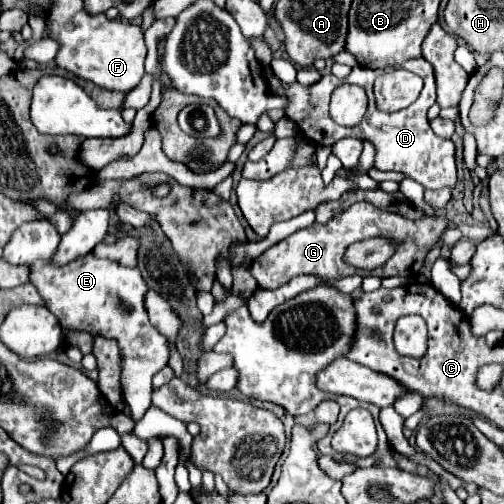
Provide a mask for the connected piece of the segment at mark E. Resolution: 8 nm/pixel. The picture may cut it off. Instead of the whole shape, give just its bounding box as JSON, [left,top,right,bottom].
[4,221,168,421]

